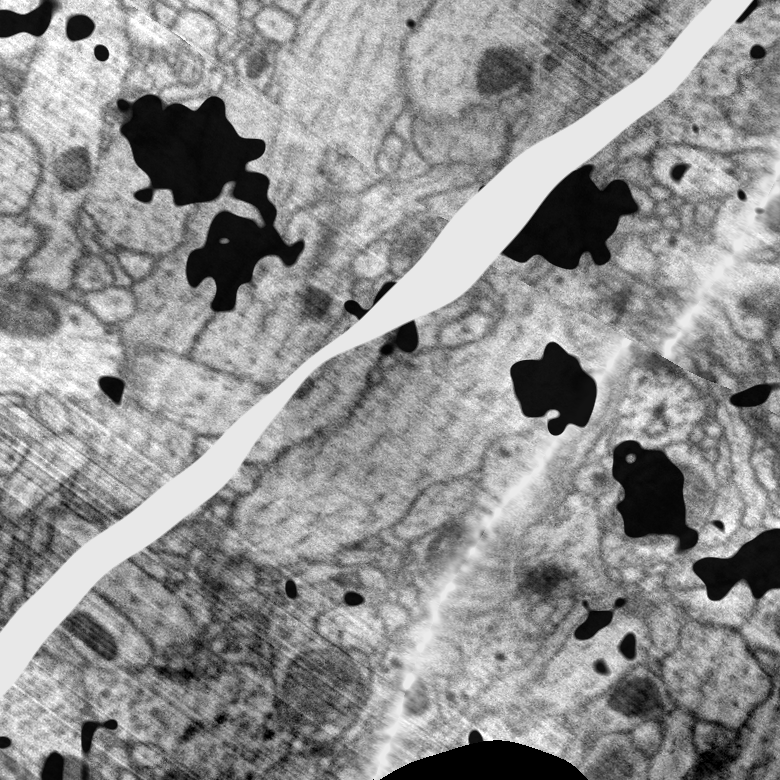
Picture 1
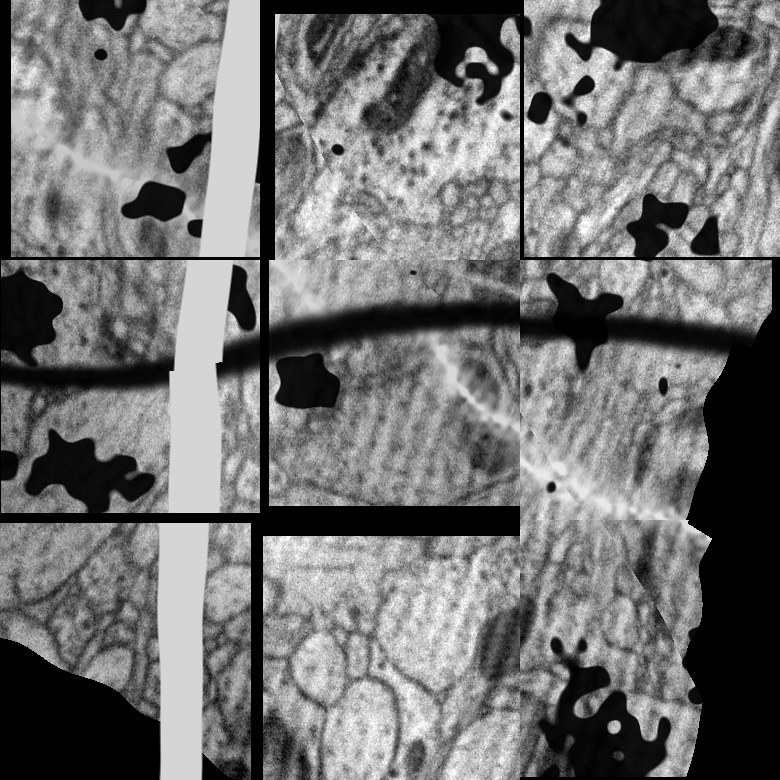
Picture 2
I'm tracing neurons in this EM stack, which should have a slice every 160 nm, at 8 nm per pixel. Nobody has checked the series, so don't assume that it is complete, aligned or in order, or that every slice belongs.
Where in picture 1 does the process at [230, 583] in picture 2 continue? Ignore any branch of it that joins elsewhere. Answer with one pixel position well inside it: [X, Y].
[48, 462]

